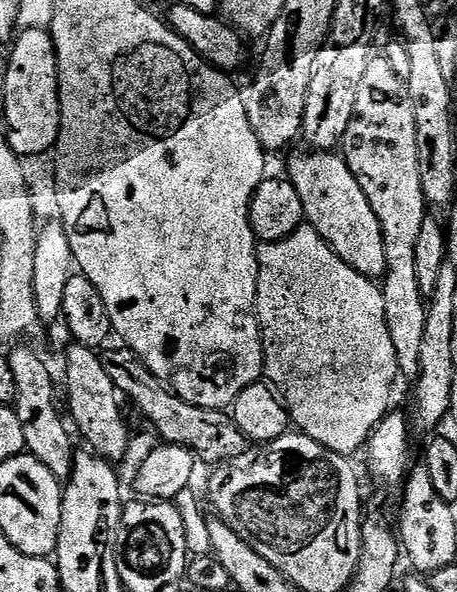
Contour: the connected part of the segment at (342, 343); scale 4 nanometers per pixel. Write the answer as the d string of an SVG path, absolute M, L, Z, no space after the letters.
M320 236L301 238L301 246L293 254L301 254L301 266L293 266L293 282L301 290L313 290L317 302L313 302L313 310L305 310L309 318L301 318L305 338L297 346L297 362L305 362L305 366L283 402L300 433L336 454L353 456L391 410L392 384L399 375L385 323L382 287L341 261Z

